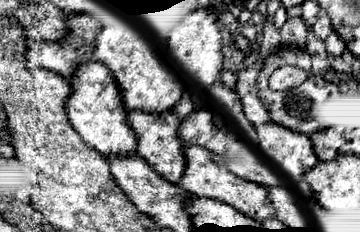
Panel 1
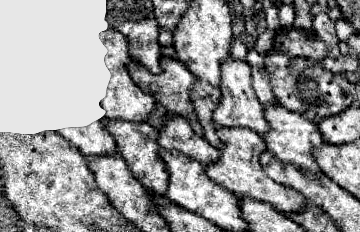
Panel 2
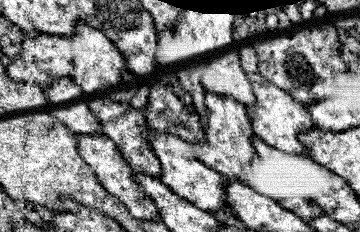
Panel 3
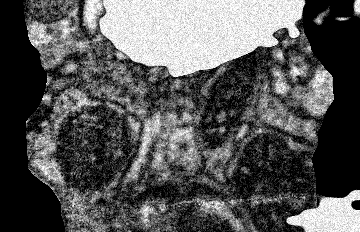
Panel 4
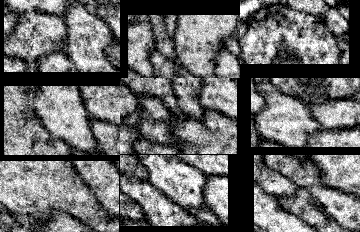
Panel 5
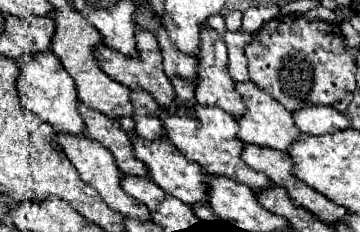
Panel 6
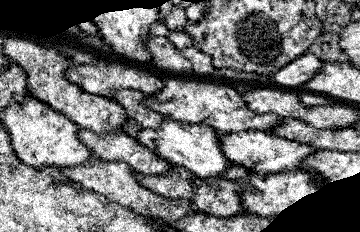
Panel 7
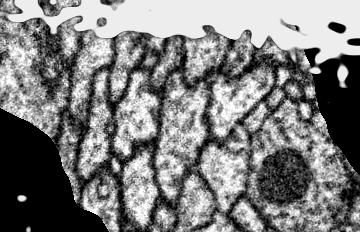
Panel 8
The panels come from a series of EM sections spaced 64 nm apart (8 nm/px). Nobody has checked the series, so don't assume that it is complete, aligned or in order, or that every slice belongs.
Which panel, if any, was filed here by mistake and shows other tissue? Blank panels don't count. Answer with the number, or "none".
4

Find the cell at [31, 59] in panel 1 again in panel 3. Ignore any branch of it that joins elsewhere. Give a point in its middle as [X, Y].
[43, 57]

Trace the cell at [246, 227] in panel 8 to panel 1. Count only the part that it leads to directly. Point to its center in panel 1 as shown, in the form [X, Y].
[354, 134]

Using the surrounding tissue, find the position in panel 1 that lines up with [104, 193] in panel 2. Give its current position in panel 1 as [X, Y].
[113, 184]

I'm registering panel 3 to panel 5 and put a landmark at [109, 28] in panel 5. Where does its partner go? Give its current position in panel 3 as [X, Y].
[110, 47]

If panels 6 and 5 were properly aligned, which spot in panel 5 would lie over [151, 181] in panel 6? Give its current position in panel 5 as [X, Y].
[138, 175]

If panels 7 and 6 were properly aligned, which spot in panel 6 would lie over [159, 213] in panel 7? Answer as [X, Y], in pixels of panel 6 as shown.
[113, 201]

